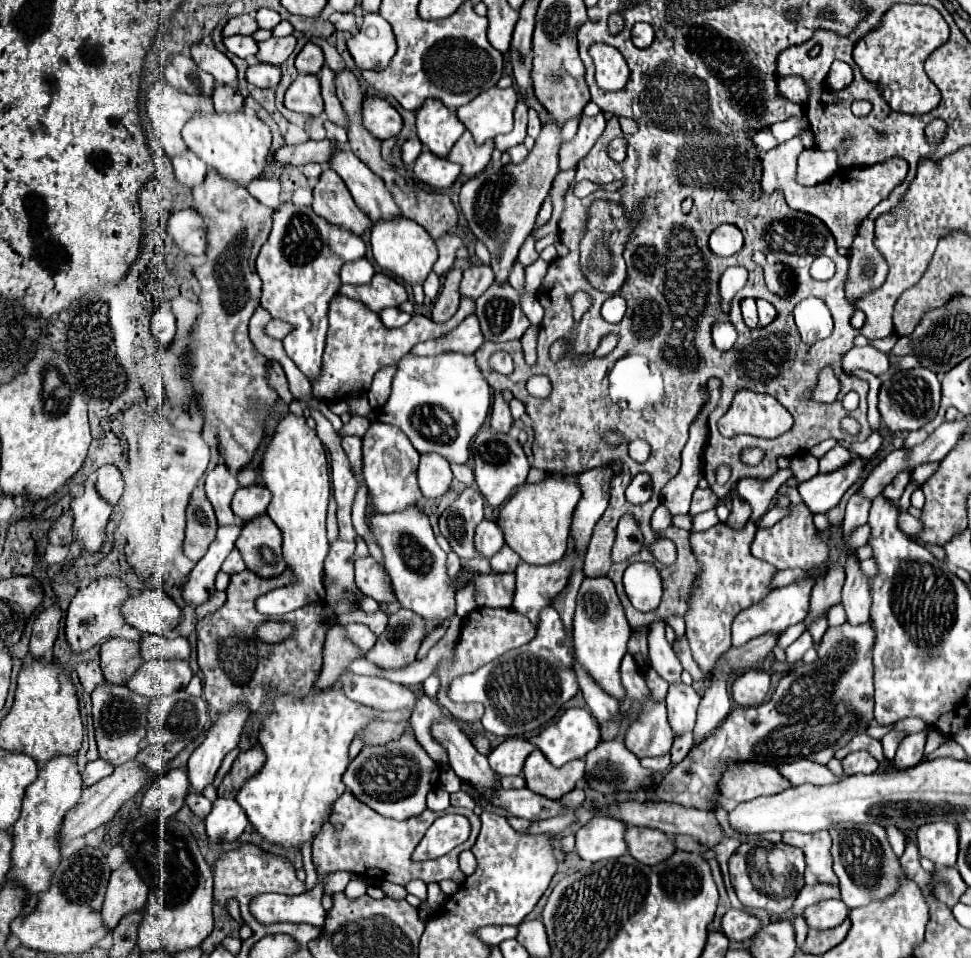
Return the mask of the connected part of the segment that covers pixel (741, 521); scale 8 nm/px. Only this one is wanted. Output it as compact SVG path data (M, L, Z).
M737 498L731 502L731 514L727 518L727 524L731 528L743 528L749 522L751 516L751 506L747 502L739 502Z

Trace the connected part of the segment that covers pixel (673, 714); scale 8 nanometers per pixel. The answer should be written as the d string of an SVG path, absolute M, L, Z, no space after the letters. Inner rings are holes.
M683 682L669 686L665 702L667 702L667 712L669 712L669 724L675 736L683 734L685 730L693 730L699 700L701 696L697 694L693 686L687 686Z

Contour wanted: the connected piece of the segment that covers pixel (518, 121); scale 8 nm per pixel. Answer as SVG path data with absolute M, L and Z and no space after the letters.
M519 100L517 108L515 108L515 128L513 128L513 132L497 136L495 146L501 152L505 152L507 148L521 144L525 140L525 136L527 136L527 104L523 100Z

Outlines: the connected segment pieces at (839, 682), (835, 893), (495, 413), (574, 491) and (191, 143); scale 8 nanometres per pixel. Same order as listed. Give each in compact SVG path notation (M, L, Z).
M849 622L833 628L829 626L823 634L823 640L817 648L819 660L813 664L803 664L793 672L787 672L773 692L771 700L753 708L735 708L727 714L727 718L707 736L701 744L693 746L687 758L673 766L669 774L663 776L659 786L655 788L661 800L679 802L683 806L693 806L699 810L711 810L711 798L717 794L717 780L723 770L723 762L727 760L757 760L767 762L769 766L777 766L781 762L793 762L799 758L807 758L819 764L827 764L839 748L843 748L853 736L863 734L869 724L875 720L873 716L873 644L875 630L871 622L861 626L851 626Z
M813 884L813 886L803 886L801 894L797 896L793 908L791 908L791 914L793 916L799 916L803 914L803 910L811 904L817 904L821 900L827 900L827 898L839 898L839 888L837 886L829 886L829 884Z
M495 392L495 400L493 400L493 410L491 410L491 428L497 432L509 432L513 424L511 412L507 402L501 398L501 392Z
M545 478L537 484L521 486L501 508L497 524L503 530L505 544L511 546L527 564L553 564L567 552L569 526L579 502L579 486L569 478Z
M213 112L209 116L197 114L189 118L189 122L183 128L183 140L201 160L205 160L209 168L215 168L223 178L231 178L241 186L249 186L251 180L261 178L267 166L271 132L269 126L257 116L247 116L243 112Z

